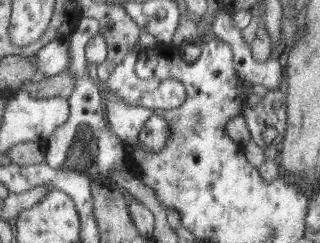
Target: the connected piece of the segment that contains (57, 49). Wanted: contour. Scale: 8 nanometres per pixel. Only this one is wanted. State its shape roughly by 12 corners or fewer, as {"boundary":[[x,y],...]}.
{"boundary":[[70,37],[38,50],[34,66],[42,76],[70,65]]}

